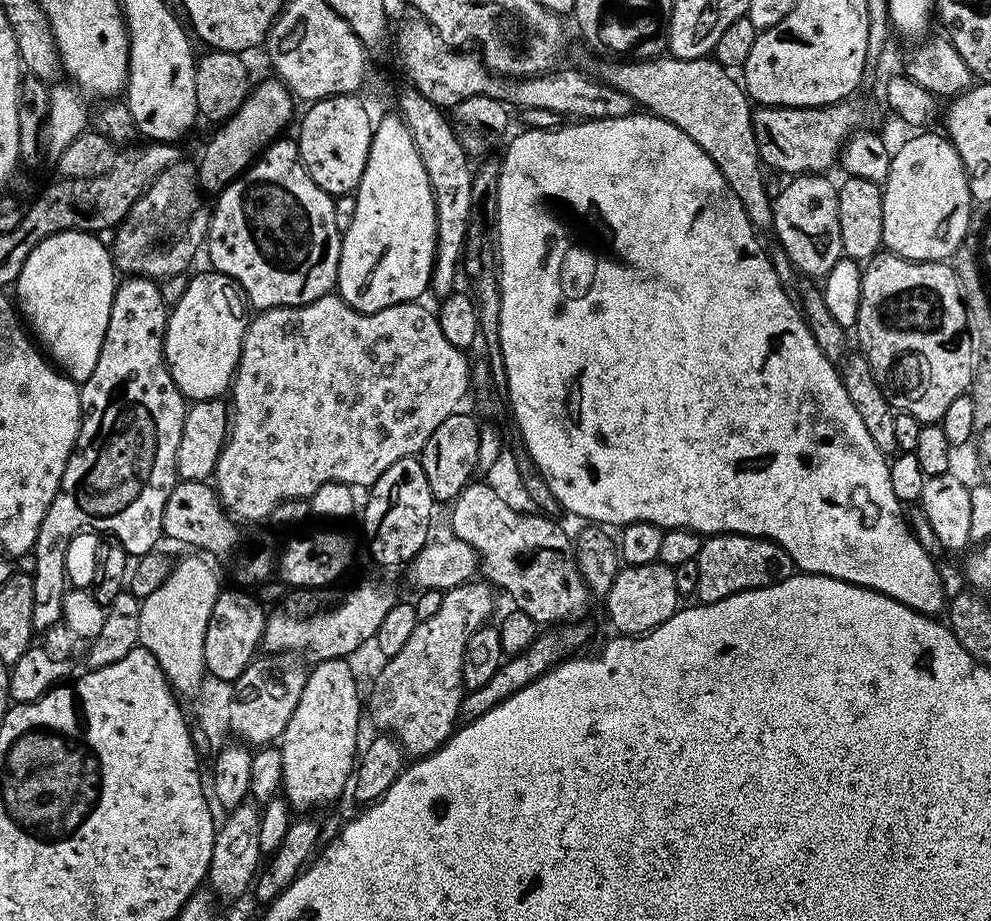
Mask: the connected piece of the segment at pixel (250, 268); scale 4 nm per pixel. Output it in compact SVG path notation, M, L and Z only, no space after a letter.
M277 138L249 164L245 172L234 177L226 187L215 197L216 204L211 209L211 220L209 222L208 239L206 241L206 253L208 260L215 271L226 274L231 280L235 280L240 286L241 293L246 297L249 305L253 304L253 309L263 310L266 308L285 308L286 306L302 306L303 304L312 304L318 298L329 295L336 288L336 275L338 274L338 262L340 261L340 241L342 239L342 230L338 222L334 222L334 206L336 205L334 197L322 190L314 178L306 170L306 166L300 157L300 145L295 139L284 140Z

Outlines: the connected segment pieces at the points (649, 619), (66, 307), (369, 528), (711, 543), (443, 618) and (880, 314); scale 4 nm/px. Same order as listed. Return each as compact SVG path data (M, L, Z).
M659 562L646 566L621 567L606 595L608 616L617 633L640 636L666 622L681 607L682 597L675 582L675 569Z
M90 232L54 233L30 250L14 283L14 300L31 335L50 357L51 363L76 381L77 385L84 384L86 378L94 374L94 366L98 366L98 354L102 354L102 342L106 338L106 326L110 322L110 310L118 283L118 269L112 263L109 245L100 240L103 239L99 235Z
M407 456L394 462L394 466L390 466L390 470L386 470L386 474L372 484L367 496L364 536L368 539L368 552L373 562L384 568L411 564L413 558L430 543L428 531L432 528L434 507L430 482L426 482L426 470L422 470L419 459Z
M729 532L707 537L704 540L702 550L698 550L696 562L698 564L698 584L694 596L701 604L713 604L722 598L742 594L746 590L774 586L786 578L797 575L798 572L796 563L792 561L790 554L786 554L786 550L782 550L782 546L778 546L772 540L768 540L764 536L747 536L746 534L730 534Z
M469 582L444 592L441 608L431 618L419 621L414 634L410 634L410 639L406 641L406 646L402 646L398 654L386 660L373 693L366 700L367 711L368 708L372 711L372 720L380 727L377 729L395 736L409 757L429 756L442 747L458 727L466 695L462 682L462 658L466 654L466 642L470 642L470 634L474 634L474 630L489 623L488 615L492 612L493 585L487 582L476 583Z
M877 254L867 261L862 278L862 298L858 308L858 322L854 336L860 339L859 351L868 359L878 386L882 386L882 394L892 403L897 412L914 414L921 424L935 424L946 414L950 402L954 398L965 395L972 387L972 339L968 333L968 319L964 309L964 298L960 287L960 279L956 277L955 267L948 262L933 262L930 260L907 260L891 254Z

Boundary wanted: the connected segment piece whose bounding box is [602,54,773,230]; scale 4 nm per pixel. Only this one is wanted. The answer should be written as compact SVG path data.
M661 54L651 60L624 60L612 63L616 64L608 64L604 68L602 73L604 83L622 90L622 94L632 99L633 105L640 107L641 104L644 107L641 109L645 113L662 117L666 122L678 126L678 130L682 130L690 138L694 138L694 142L698 142L698 146L702 146L702 150L706 150L706 154L718 166L722 178L726 178L730 190L734 190L738 202L742 202L746 218L750 218L753 228L771 229L773 197L770 192L768 196L768 184L764 181L766 168L760 162L758 142L754 138L752 125L754 108L741 81L737 77L735 80L732 77L735 75L729 69L723 68L712 58L680 60L671 54Z

